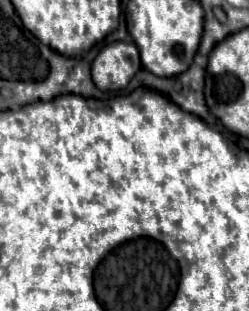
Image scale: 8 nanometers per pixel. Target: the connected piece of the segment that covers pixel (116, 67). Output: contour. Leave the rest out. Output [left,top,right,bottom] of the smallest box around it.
[92,41,140,91]

